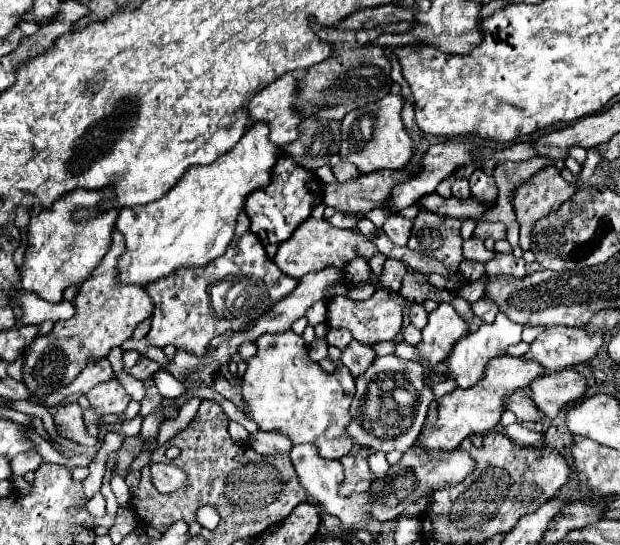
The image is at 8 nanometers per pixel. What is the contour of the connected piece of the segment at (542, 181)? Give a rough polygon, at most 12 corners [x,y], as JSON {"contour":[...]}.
{"contour":[[548,165],[514,190],[519,245],[535,223],[571,199],[576,185]]}

